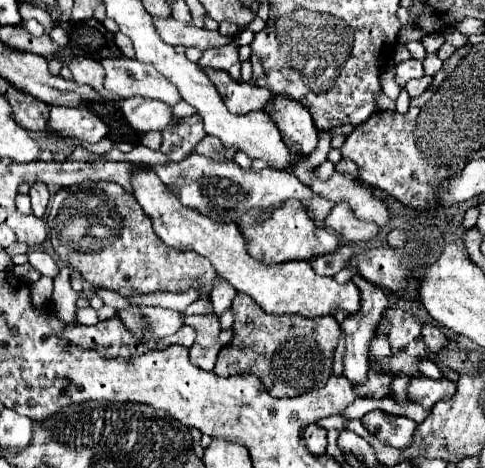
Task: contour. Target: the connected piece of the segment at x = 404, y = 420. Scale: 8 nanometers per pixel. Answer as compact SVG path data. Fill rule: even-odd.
M370 411L362 419L362 425L382 443L388 443L396 449L404 449L412 441L412 433L416 429L416 421L408 417L388 415L384 411Z

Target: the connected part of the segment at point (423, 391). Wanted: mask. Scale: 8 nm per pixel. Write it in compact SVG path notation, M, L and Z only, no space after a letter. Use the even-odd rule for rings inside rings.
M424 375L410 377L408 397L412 403L422 405L424 409L432 409L438 401L446 401L454 397L454 393L456 393L456 385L446 377L442 379L428 379Z

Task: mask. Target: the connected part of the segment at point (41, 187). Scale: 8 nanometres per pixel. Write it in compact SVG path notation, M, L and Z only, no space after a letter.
M42 181L30 183L30 193L28 195L32 199L32 213L36 217L42 217L44 211L46 211L46 207L48 207L48 197L50 197L46 183L42 183Z

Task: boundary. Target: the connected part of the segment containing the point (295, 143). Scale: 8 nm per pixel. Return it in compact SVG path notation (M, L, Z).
M274 95L274 101L270 101L270 105L266 105L264 111L274 119L274 123L278 125L278 129L280 129L284 141L286 141L286 145L294 153L310 155L316 149L316 145L318 145L318 131L314 127L314 121L312 121L310 113L298 101L294 101L292 97L286 97L286 95Z

